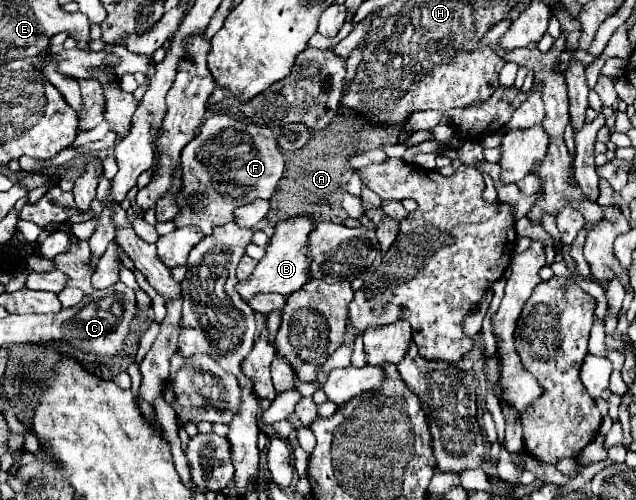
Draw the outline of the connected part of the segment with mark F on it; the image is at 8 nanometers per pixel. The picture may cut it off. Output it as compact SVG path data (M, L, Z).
M227 114L205 118L197 138L193 138L193 142L181 152L181 190L175 198L179 206L175 226L183 228L193 224L209 234L217 224L233 222L239 206L245 206L259 196L273 196L283 170L283 152L271 128Z

